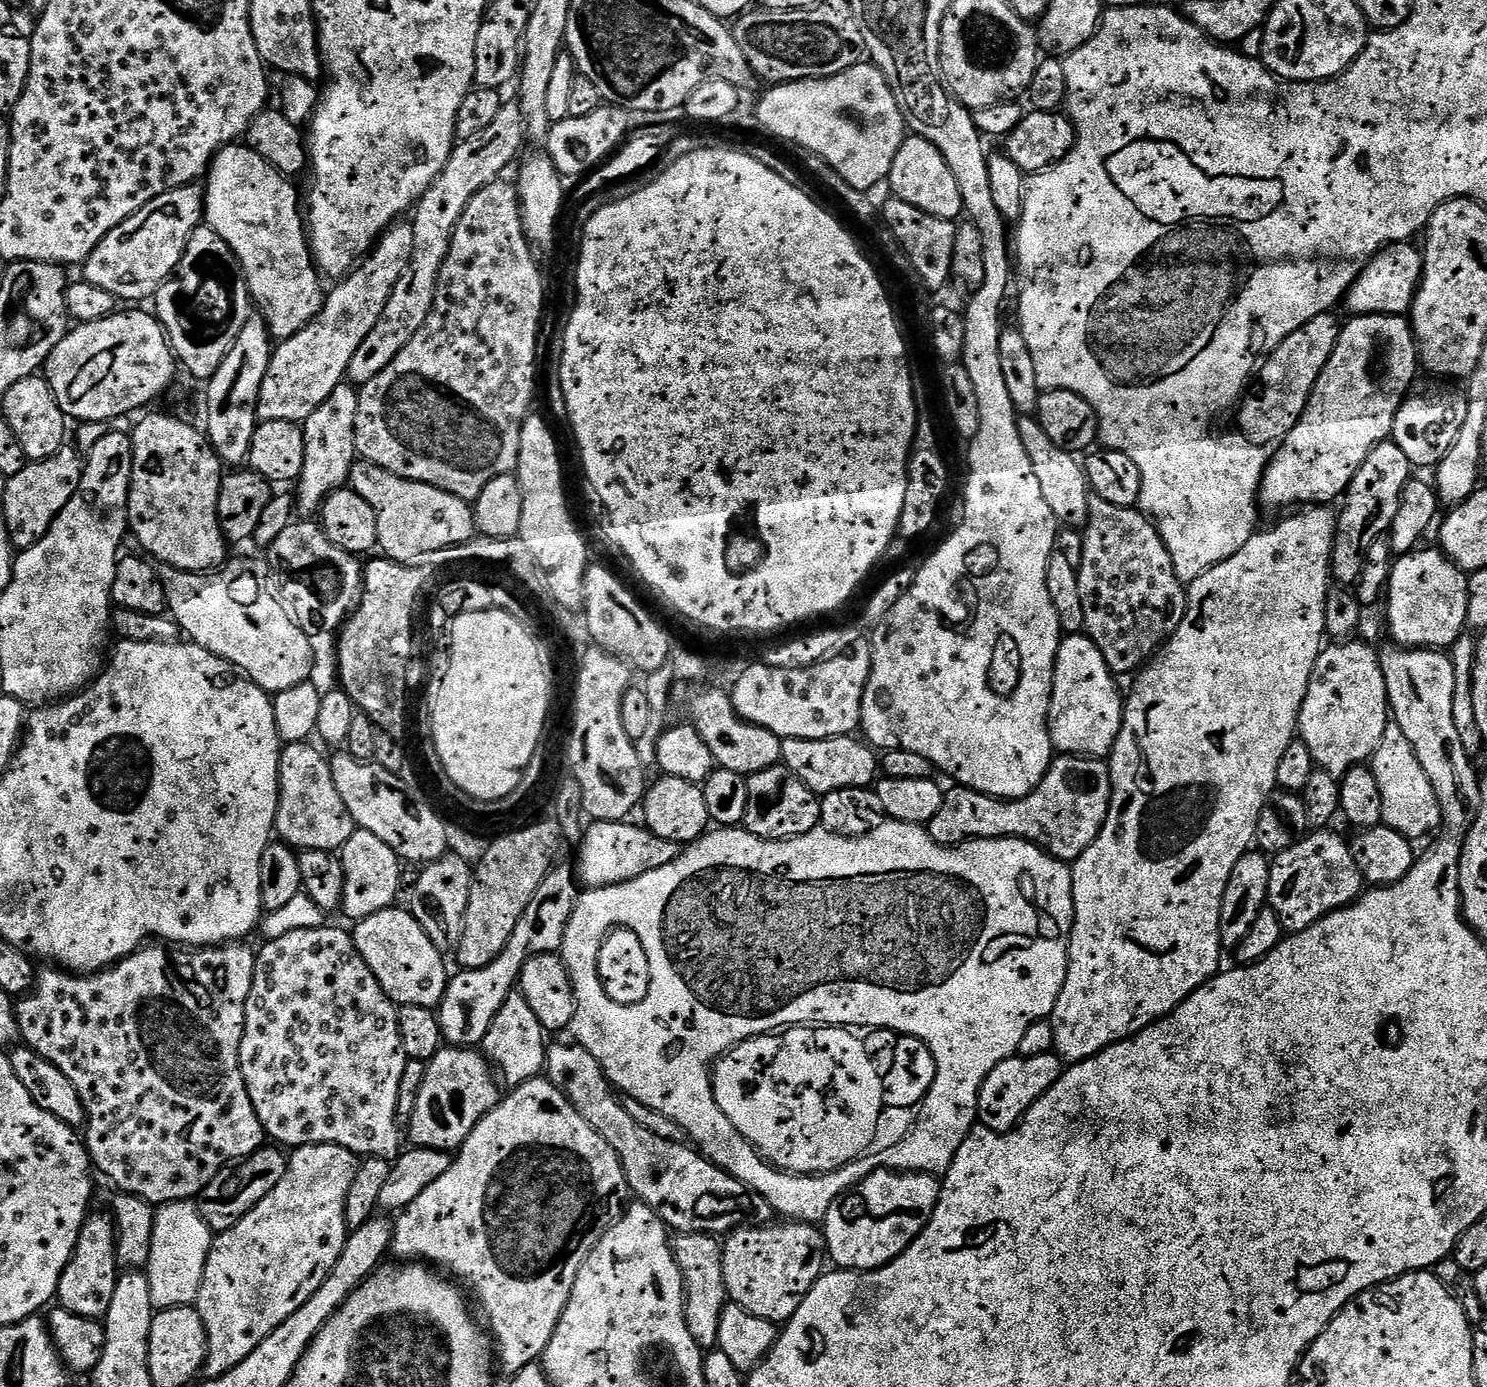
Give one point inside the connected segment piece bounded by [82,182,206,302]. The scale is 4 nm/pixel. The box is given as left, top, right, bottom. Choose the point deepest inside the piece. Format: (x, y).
(133, 261)

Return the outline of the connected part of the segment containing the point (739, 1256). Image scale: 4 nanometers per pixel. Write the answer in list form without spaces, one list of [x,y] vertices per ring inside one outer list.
[[[773,1222],[767,1226],[741,1226],[722,1244],[729,1301],[777,1326],[787,1322],[798,1306],[802,1306],[806,1294],[826,1268],[824,1234],[817,1225],[780,1223],[784,1224]]]

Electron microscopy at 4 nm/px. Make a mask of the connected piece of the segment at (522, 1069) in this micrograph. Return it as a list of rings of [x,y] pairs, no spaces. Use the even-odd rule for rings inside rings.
[[[513,990],[502,1002],[502,1010],[494,1014],[494,1022],[490,1022],[490,1030],[484,1035],[482,1052],[489,1064],[498,1073],[505,1085],[524,1084],[527,1080],[535,1080],[546,1068],[546,1033],[544,1023],[532,1008],[528,997],[519,990]]]

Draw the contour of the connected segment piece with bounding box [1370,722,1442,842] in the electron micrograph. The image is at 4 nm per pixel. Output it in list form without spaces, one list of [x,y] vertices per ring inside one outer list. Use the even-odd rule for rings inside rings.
[[[1389,722],[1386,734],[1382,734],[1376,754],[1370,761],[1372,773],[1376,776],[1378,790],[1382,794],[1382,821],[1387,827],[1398,830],[1398,834],[1407,836],[1413,842],[1419,842],[1423,836],[1431,837],[1432,831],[1441,827],[1438,798],[1426,773],[1415,757],[1415,750],[1406,740],[1402,730]]]

